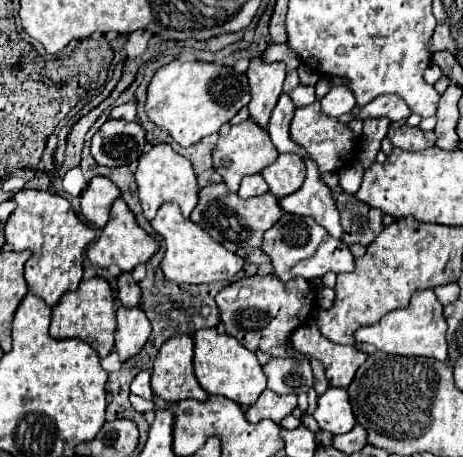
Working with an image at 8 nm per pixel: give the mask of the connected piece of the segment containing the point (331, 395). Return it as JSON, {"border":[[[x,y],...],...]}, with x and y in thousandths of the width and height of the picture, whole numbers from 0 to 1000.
{"border":[[[708,847],[704,860],[687,869],[687,891],[674,904],[691,939],[713,943],[717,952],[752,947],[769,921],[752,877],[752,860],[739,847]]]}

